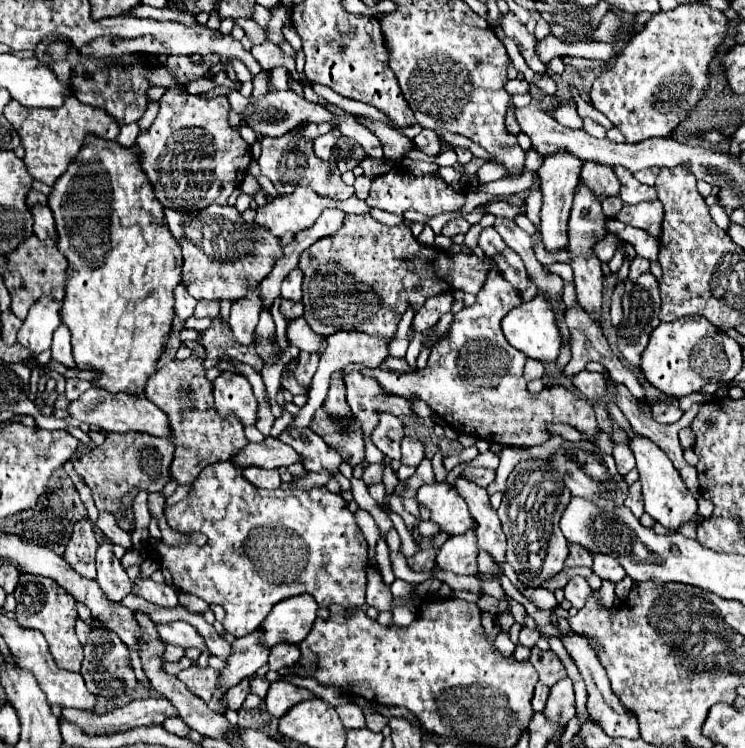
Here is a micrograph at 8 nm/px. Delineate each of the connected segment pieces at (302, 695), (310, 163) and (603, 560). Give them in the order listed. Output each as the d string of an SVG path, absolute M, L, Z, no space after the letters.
M278 681L270 685L270 691L266 695L266 709L270 715L274 717L282 717L292 705L312 699L314 693L310 693L308 689L300 689L296 685L292 685L290 681Z
M292 129L290 133L282 135L282 137L262 137L262 155L258 159L260 171L262 175L266 175L274 187L278 189L280 195L290 195L294 193L296 187L310 187L316 193L322 193L330 199L342 201L348 199L352 195L352 187L348 187L342 179L340 179L340 171L332 161L322 161L314 155L314 143L302 139L302 129Z
M594 553L592 569L600 579L608 579L612 583L618 583L626 577L626 571L618 565L618 561L614 561L614 557L602 555L602 553Z

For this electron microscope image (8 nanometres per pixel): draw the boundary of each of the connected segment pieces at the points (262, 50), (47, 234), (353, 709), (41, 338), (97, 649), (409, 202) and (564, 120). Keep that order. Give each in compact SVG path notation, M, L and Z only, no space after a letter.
M266 41L264 45L252 47L250 53L252 53L254 59L260 63L260 67L266 69L266 71L272 71L274 67L280 67L280 65L286 67L290 73L296 71L296 67L294 67L294 57L292 57L292 55L286 55L278 45L274 45L274 43L270 43L270 41Z
M34 205L32 207L32 217L34 217L34 233L38 239L56 239L56 229L54 229L54 217L48 205Z
M356 703L338 705L336 711L338 711L338 717L340 717L340 721L344 723L346 729L362 729L362 727L366 727L364 713L362 713L362 709Z
M40 297L34 307L30 307L30 313L18 333L18 343L26 345L34 353L34 357L50 349L50 337L62 323L60 307L62 303L54 297Z
M92 629L92 633L88 635L88 639L84 643L84 661L82 661L80 675L84 677L90 693L102 695L106 699L132 693L134 687L138 685L136 675L130 665L128 647L122 645L120 637L114 631L108 631L108 629Z
M390 169L388 173L372 179L372 189L370 189L366 203L370 207L376 207L376 209L382 209L388 213L396 213L396 215L402 215L406 209L414 209L414 211L420 211L424 215L434 217L434 215L444 213L444 211L462 209L464 207L464 193L456 191L452 185L448 185L438 175L414 177L406 169Z
M574 99L562 101L562 103L554 109L552 117L554 117L560 125L566 125L566 127L570 127L570 129L582 129L582 117L578 115L578 109L576 109Z

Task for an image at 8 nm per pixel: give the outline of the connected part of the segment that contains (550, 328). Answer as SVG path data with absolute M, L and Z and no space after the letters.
M536 295L532 301L522 303L516 309L512 309L502 319L502 331L504 331L504 337L508 339L508 343L514 349L518 349L520 353L524 353L526 357L552 363L552 361L556 361L556 357L560 353L560 345L562 345L560 331L556 327L554 313L550 311L550 305L548 305L548 301L542 295Z

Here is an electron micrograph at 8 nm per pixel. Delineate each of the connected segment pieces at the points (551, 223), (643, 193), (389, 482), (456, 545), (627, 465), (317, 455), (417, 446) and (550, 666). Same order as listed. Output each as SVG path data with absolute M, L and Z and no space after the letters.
M560 151L554 155L546 155L544 157L544 165L538 169L538 175L542 179L542 211L540 211L540 233L544 239L544 245L548 247L550 253L560 251L566 243L568 243L568 217L570 217L570 209L572 209L572 193L574 187L578 185L578 169L582 167L582 161L568 153L568 151Z
M614 165L612 167L616 177L622 181L622 187L620 187L620 199L624 203L630 203L630 205L636 205L636 203L642 203L642 201L654 201L658 199L656 197L656 189L654 187L648 187L648 185L642 185L628 169L622 169L620 165Z
M388 465L384 469L384 485L386 485L386 501L388 501L390 495L394 493L394 487L398 485L398 477L396 477L396 473Z
M476 531L450 537L438 551L436 565L442 571L452 571L456 575L476 575L476 555L478 555L478 541Z
M616 443L614 451L612 451L612 457L616 461L616 467L618 467L620 475L626 475L628 471L634 469L634 455L630 453L630 447L626 443Z
M308 427L284 431L280 441L290 445L302 457L302 465L308 471L332 469L334 479L338 479L342 489L350 489L350 481L338 471L338 467L342 463L342 457L338 457L338 453L334 453L334 449L330 449L316 433L310 433Z
M408 435L402 439L402 463L418 467L420 461L424 459L424 443L416 435Z
M534 647L530 661L536 667L544 685L554 685L556 681L560 681L560 677L566 677L566 667L554 651L540 651L538 647Z

